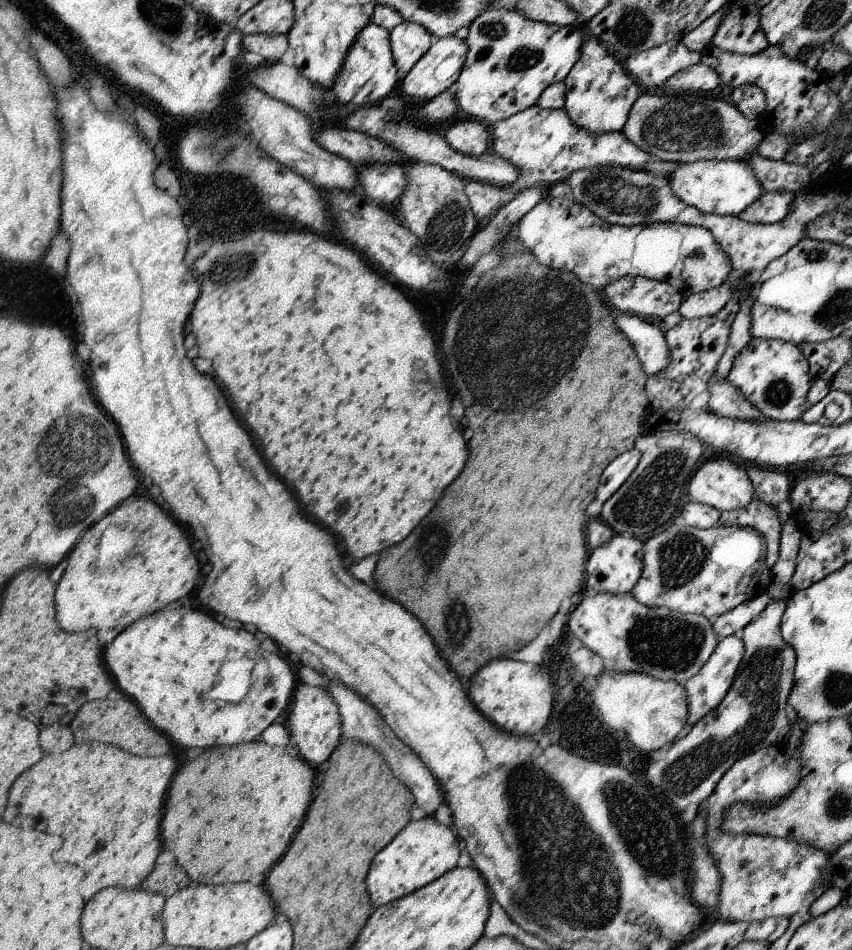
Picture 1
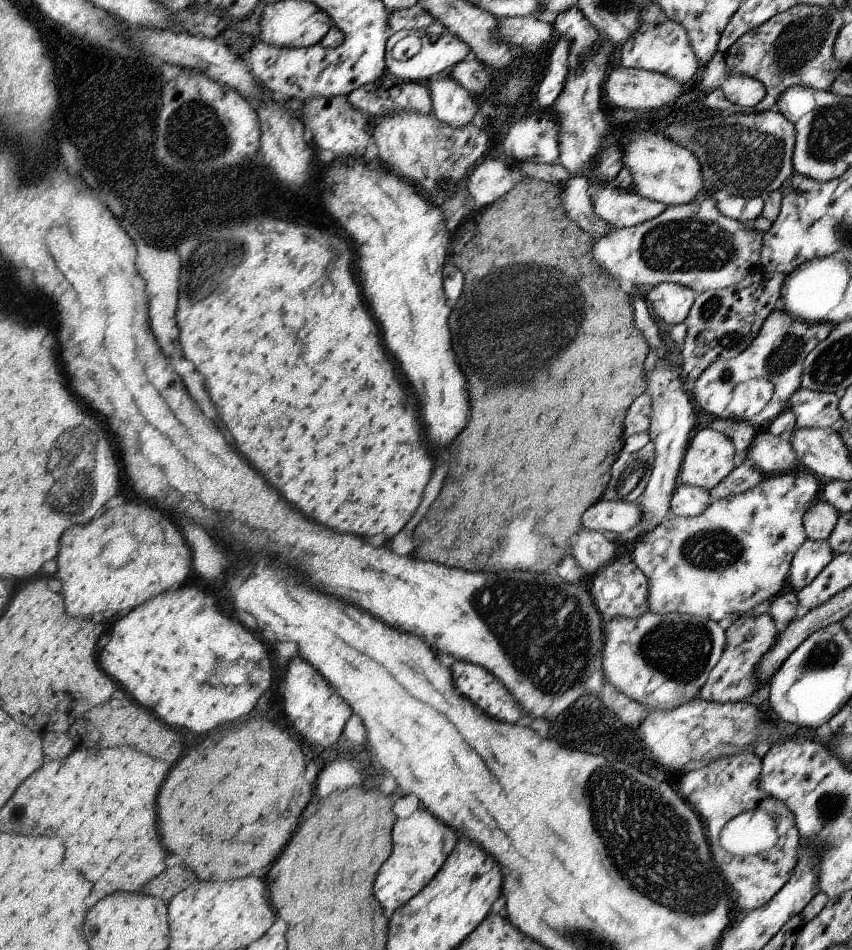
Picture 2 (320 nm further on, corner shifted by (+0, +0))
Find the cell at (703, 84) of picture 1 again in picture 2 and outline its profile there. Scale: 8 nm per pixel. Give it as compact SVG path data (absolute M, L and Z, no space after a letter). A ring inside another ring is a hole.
M628 67L613 69L605 80L605 101L630 110L656 110L678 98L685 83L659 72Z

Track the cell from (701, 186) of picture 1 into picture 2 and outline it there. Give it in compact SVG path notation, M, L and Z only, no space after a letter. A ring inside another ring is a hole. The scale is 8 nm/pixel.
M641 128L634 129L631 133L628 130L623 137L616 135L613 142L621 142L625 147L625 158L622 157L622 160L630 169L633 180L632 190L639 195L670 206L686 204L706 191L702 182L700 162L686 147Z

